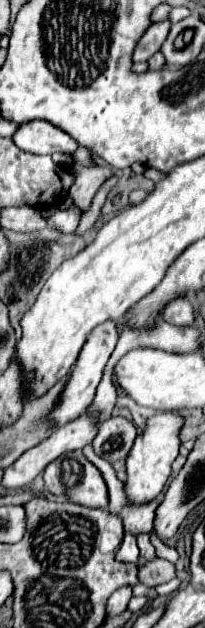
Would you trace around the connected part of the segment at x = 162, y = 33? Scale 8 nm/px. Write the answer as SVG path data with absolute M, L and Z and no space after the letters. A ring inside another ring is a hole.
M169 21L153 23L153 25L143 33L143 37L139 39L139 43L137 43L137 47L135 47L135 51L133 51L133 55L131 55L133 63L137 63L137 61L147 61L151 55L155 55L155 53L161 49L163 41L167 39L169 29L171 29L171 23L169 23Z

